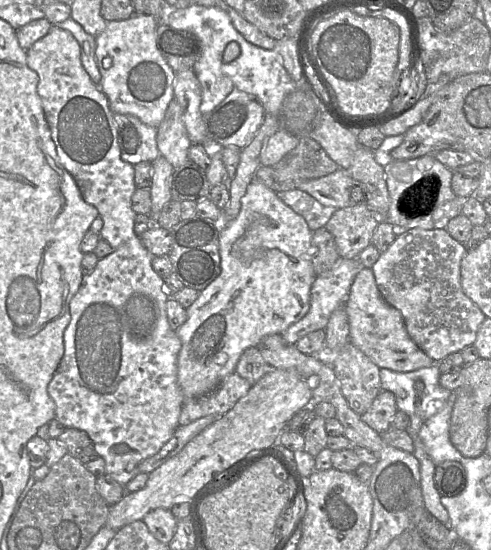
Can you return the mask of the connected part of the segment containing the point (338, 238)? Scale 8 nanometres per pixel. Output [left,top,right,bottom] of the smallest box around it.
[325,203,379,259]

